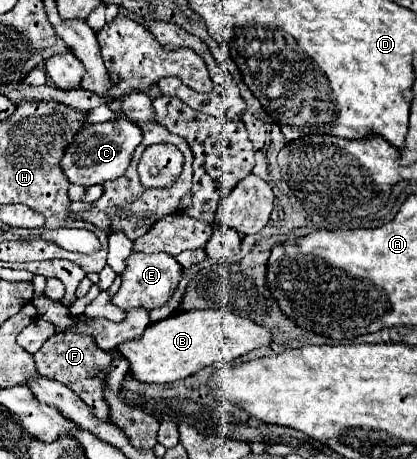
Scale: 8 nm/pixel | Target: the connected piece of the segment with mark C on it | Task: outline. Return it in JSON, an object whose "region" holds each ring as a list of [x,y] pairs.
{"region":[[[118,117],[118,119],[108,121],[108,123],[86,125],[74,137],[72,145],[64,153],[62,169],[68,177],[68,181],[78,183],[78,185],[86,185],[86,187],[118,179],[120,175],[126,173],[126,169],[130,165],[130,159],[132,159],[132,153],[140,145],[140,141],[142,141],[140,127],[134,125],[132,121],[124,119],[124,117]]]}

